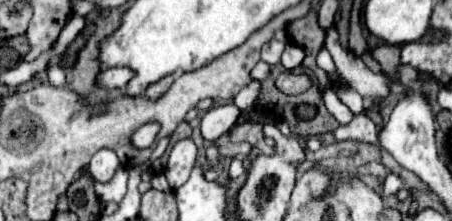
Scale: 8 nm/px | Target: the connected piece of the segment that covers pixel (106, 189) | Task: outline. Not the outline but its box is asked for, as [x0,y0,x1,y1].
[95,166,128,204]

